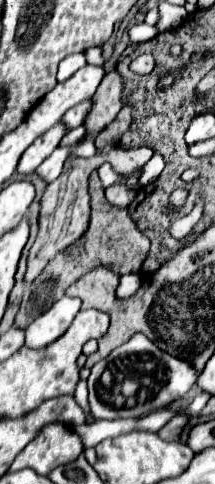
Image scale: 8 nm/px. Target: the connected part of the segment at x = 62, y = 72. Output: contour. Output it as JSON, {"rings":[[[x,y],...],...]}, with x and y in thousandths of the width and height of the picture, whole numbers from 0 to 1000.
{"rings":[[[326,112],[307,124],[288,124],[279,140],[270,140],[270,169],[307,169],[353,145],[372,145],[381,136],[400,136],[391,112]]]}

